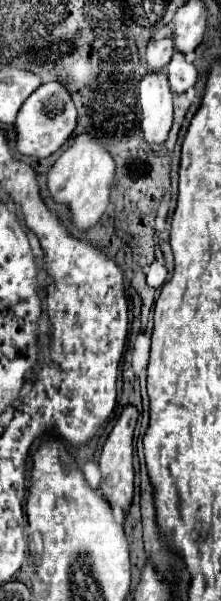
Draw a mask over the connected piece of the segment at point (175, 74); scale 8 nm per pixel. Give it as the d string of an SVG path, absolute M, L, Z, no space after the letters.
M175 51L169 65L165 67L165 73L169 77L173 93L185 93L197 81L197 69L189 59L185 59L185 53Z

